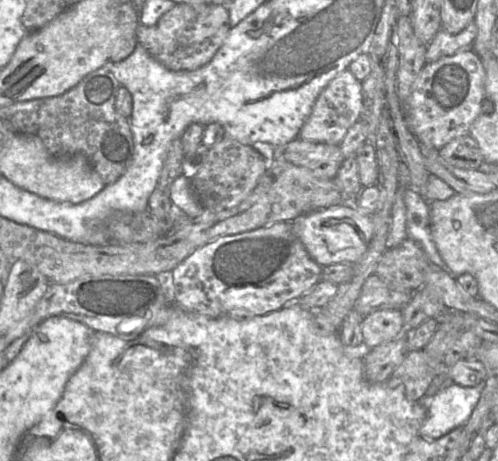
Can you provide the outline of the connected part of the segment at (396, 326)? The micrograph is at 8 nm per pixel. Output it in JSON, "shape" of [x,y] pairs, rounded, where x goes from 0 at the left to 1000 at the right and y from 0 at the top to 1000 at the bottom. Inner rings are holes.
{"shape":[[[763,672],[731,688],[727,727],[733,757],[753,755],[811,725],[809,685],[803,672]]]}

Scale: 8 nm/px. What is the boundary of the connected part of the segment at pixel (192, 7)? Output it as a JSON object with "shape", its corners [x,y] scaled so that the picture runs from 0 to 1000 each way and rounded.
{"shape":[[[361,7],[333,26],[311,54],[303,59],[279,54],[273,74],[275,93],[289,102],[305,126],[331,148],[359,156],[390,154],[418,139],[446,100],[462,63],[458,13],[448,9]]]}

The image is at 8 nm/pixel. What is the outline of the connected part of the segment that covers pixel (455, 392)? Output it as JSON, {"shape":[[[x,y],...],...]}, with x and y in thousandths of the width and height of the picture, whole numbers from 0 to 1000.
{"shape":[[[904,829],[855,868],[855,902],[841,941],[855,952],[884,950],[932,922],[968,852],[968,833],[948,839]]]}

